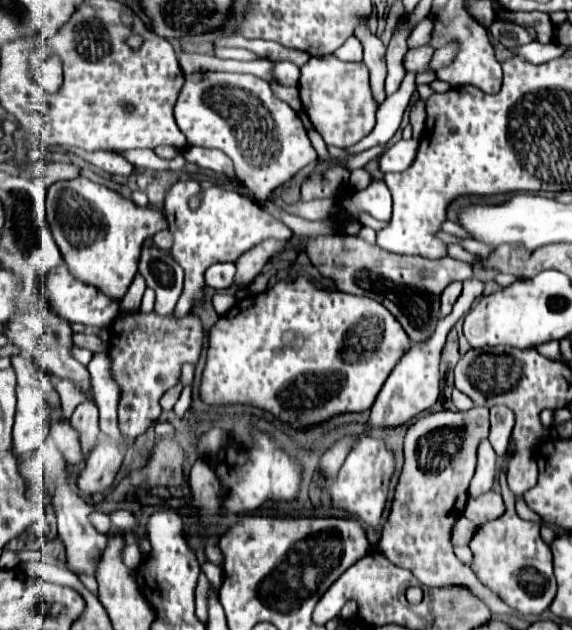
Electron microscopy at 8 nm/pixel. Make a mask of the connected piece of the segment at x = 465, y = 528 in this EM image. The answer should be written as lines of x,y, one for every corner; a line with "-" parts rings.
465,515
457,517
453,527
451,527
451,545
459,547
459,545
469,545
471,537
475,535
479,525
475,525
471,519
467,519

